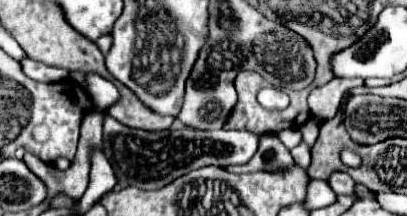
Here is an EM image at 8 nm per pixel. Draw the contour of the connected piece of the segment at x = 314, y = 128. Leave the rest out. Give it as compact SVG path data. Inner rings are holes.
M308 120L305 124L300 126L299 130L302 133L303 141L306 142L310 147L312 147L318 138L318 124L316 124L312 120Z

